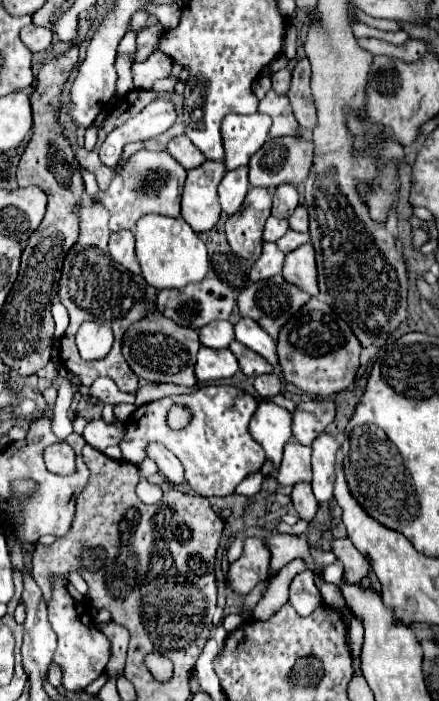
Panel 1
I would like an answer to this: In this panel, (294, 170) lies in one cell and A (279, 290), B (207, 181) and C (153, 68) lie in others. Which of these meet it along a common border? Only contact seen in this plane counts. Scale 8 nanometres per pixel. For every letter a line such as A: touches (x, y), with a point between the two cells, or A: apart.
A: apart
B: apart
C: apart

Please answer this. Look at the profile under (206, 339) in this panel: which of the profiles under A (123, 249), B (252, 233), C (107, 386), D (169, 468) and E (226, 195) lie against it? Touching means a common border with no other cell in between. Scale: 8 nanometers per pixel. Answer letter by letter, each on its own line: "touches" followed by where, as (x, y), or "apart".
A: apart
B: apart
C: apart
D: apart
E: apart

